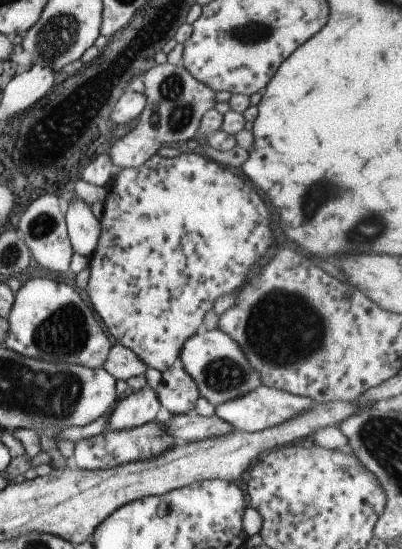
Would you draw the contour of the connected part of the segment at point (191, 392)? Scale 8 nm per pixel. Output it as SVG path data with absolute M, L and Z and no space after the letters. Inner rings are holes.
M183 367L165 369L155 392L161 405L174 415L193 409L196 400L201 397L196 382Z

